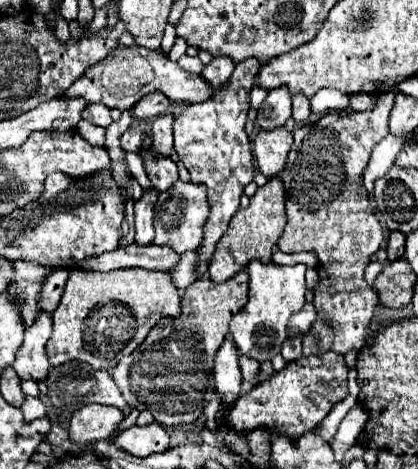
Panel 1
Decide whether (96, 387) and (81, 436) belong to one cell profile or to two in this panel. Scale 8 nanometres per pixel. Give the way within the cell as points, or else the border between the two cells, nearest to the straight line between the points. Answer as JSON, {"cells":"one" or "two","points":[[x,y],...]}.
{"cells":"two","points":[[69,415],[74,414],[74,412],[77,412],[85,405],[98,403],[118,407],[118,410],[121,410],[126,416]]}

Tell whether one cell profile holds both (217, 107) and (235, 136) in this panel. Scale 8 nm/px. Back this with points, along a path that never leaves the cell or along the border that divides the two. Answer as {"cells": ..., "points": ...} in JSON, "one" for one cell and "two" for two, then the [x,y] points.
{"cells":"one","points":[[226,121]]}

